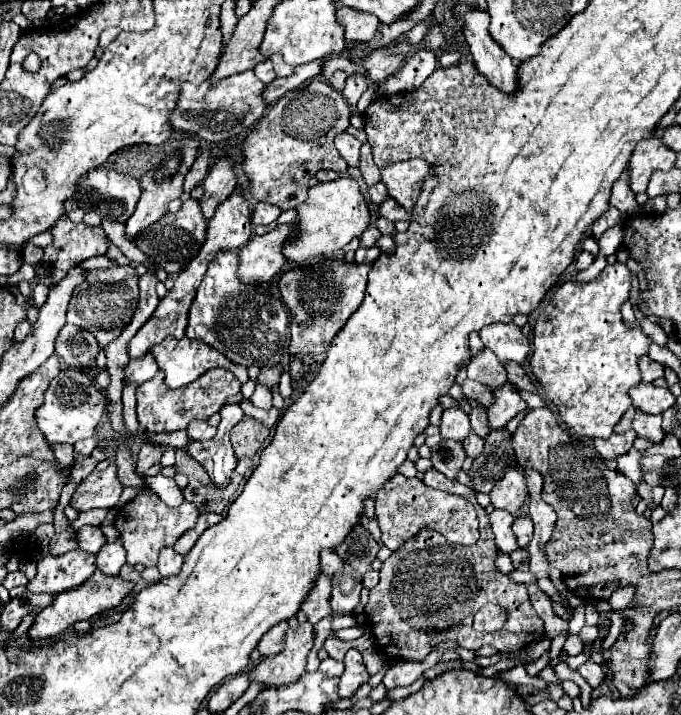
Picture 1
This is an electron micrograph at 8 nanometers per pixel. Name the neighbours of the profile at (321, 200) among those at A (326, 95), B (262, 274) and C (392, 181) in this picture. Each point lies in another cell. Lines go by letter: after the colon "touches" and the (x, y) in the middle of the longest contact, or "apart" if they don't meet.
A: touches (305, 197)
B: touches (287, 241)
C: apart

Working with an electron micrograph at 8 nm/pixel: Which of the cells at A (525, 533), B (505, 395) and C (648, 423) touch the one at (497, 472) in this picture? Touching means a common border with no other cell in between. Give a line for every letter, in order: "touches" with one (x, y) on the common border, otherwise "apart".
A: apart
B: touches (497, 429)
C: apart

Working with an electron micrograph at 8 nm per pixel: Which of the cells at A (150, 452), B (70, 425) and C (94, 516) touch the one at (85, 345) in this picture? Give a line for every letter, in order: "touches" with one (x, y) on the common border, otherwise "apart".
A: apart
B: touches (76, 368)
C: apart

